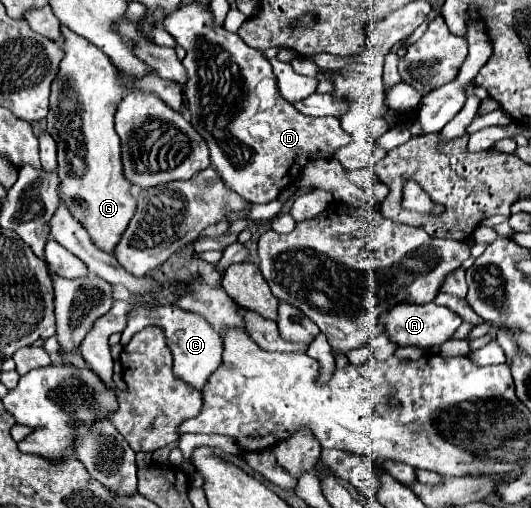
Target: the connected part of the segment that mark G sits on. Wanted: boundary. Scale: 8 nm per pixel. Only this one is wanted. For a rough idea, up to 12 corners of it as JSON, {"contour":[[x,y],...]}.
{"contour":[[62,26],[48,134],[60,198],[112,252],[136,210],[114,114],[146,90],[182,86],[130,78]]}

